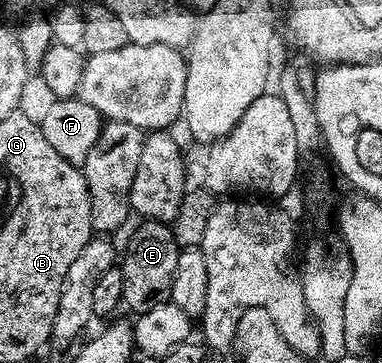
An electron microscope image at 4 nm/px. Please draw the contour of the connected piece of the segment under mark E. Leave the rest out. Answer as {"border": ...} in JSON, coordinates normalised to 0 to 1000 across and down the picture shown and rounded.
{"border":[[[374,606],[353,647],[332,667],[332,691],[317,700],[322,747],[322,843],[361,871],[406,840],[435,835],[448,818],[453,749],[463,744],[471,680],[445,620],[432,612]]]}

